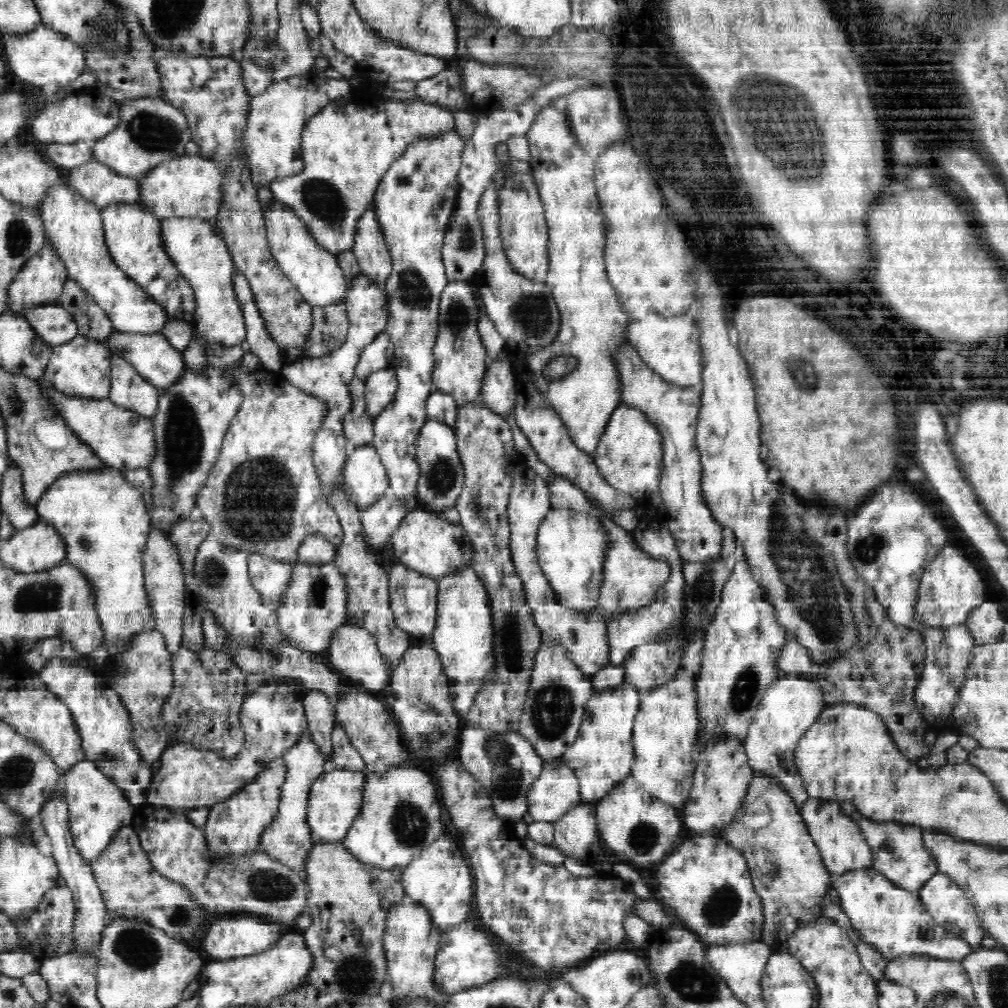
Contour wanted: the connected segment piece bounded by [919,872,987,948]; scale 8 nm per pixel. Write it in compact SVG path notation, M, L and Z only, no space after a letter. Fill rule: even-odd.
M940 872L933 874L932 878L929 878L924 886L920 887L919 895L926 911L940 927L962 936L973 948L981 946L981 942L987 934L981 926L980 920L977 919L977 913L971 910L967 895L964 894L958 883L952 880L952 877Z

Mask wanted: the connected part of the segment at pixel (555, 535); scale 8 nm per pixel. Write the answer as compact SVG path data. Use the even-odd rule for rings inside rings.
M550 509L537 532L536 554L542 573L566 609L584 613L595 610L604 574L604 530L601 522L587 513Z

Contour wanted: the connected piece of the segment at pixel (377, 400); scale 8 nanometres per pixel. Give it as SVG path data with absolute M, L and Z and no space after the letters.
M390 366L373 371L372 374L364 378L364 381L366 412L369 417L375 419L394 400L396 390L399 389L399 382L395 370Z

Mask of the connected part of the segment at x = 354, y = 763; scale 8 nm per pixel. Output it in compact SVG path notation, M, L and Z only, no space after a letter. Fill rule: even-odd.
M336 724L331 734L332 756L328 762L329 768L348 769L351 771L366 771L367 763L363 755L356 750L347 737L347 732L342 726Z

